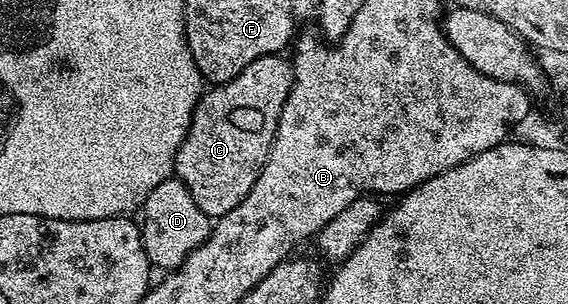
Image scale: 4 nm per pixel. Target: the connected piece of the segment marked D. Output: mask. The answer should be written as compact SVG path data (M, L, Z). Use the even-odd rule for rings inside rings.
M177 177L160 181L156 189L146 194L146 200L140 208L141 215L140 226L144 249L155 268L173 269L177 267L193 247L208 238L212 230L211 216L205 215L200 205L192 201L192 193L188 193L188 189Z

